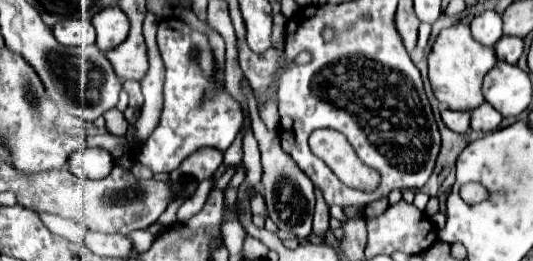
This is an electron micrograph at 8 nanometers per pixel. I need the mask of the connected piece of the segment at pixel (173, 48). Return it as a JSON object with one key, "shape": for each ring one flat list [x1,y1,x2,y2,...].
{"shape":[[165,17,159,21,157,45,165,65,163,111,159,125,133,157,153,173,169,173,199,147,213,147,225,153,243,127,243,113,223,87,209,97,209,91,215,87,215,55,201,31,191,29,179,19]]}

